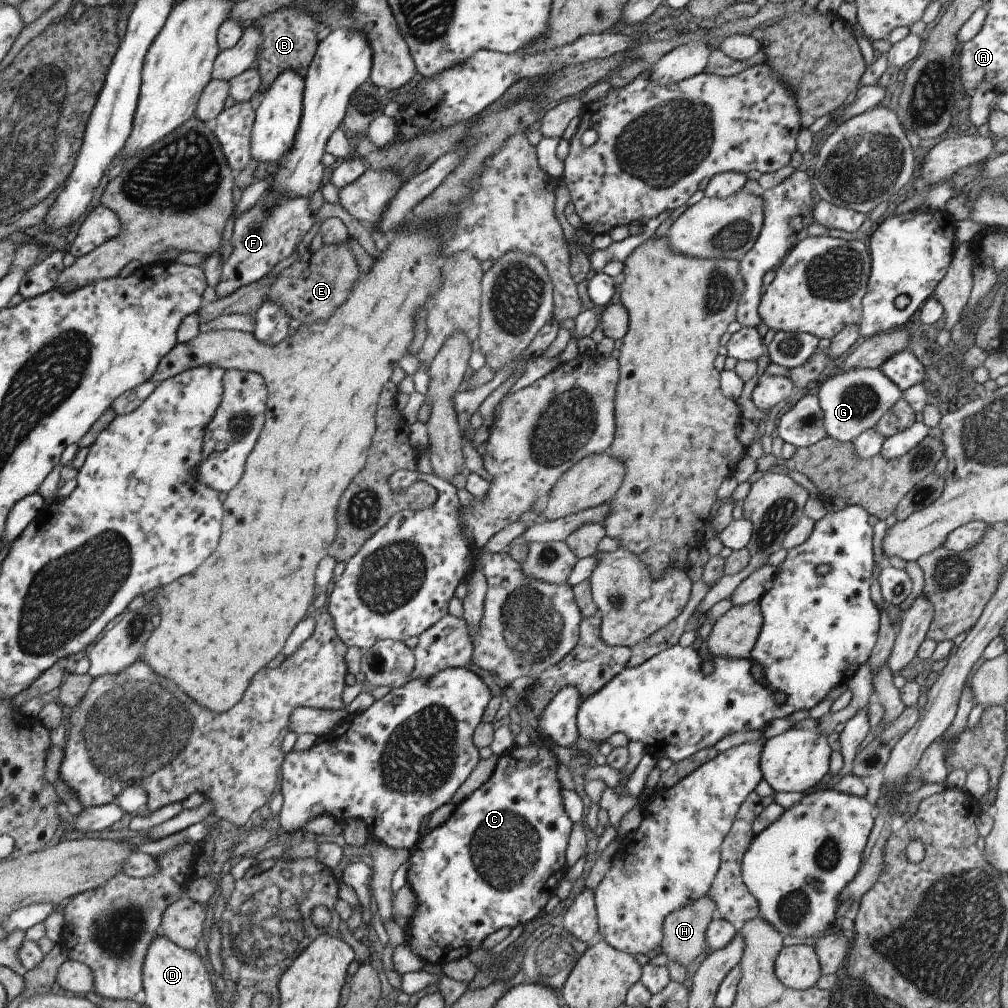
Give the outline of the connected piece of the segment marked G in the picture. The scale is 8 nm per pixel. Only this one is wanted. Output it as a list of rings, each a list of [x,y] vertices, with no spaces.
[[[851,368],[822,381],[817,390],[825,436],[831,440],[853,442],[865,430],[873,429],[879,418],[899,402],[902,391],[877,368]]]

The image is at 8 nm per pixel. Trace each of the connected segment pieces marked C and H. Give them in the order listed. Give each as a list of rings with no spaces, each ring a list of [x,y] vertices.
[[[561,688],[537,718],[539,734],[530,733],[531,741],[527,746],[512,745],[498,753],[497,764],[489,779],[462,800],[445,822],[417,838],[409,850],[406,883],[418,905],[410,918],[411,926],[406,932],[405,942],[411,952],[425,963],[441,966],[455,957],[467,956],[479,949],[489,934],[500,928],[512,929],[518,924],[524,926],[537,918],[547,900],[555,895],[567,868],[564,856],[572,826],[559,796],[559,763],[547,742],[570,749],[575,757],[582,753],[573,748],[578,736],[575,714],[581,702],[577,688]]]
[[[706,895],[683,909],[667,914],[660,947],[669,961],[685,967],[703,952],[705,930],[712,920],[714,909],[715,902]]]

